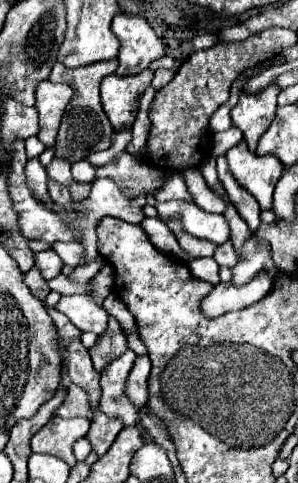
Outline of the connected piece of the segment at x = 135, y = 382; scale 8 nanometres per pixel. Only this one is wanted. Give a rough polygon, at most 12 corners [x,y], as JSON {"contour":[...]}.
{"contour":[[139,356],[125,382],[135,408],[147,404],[149,358]]}

